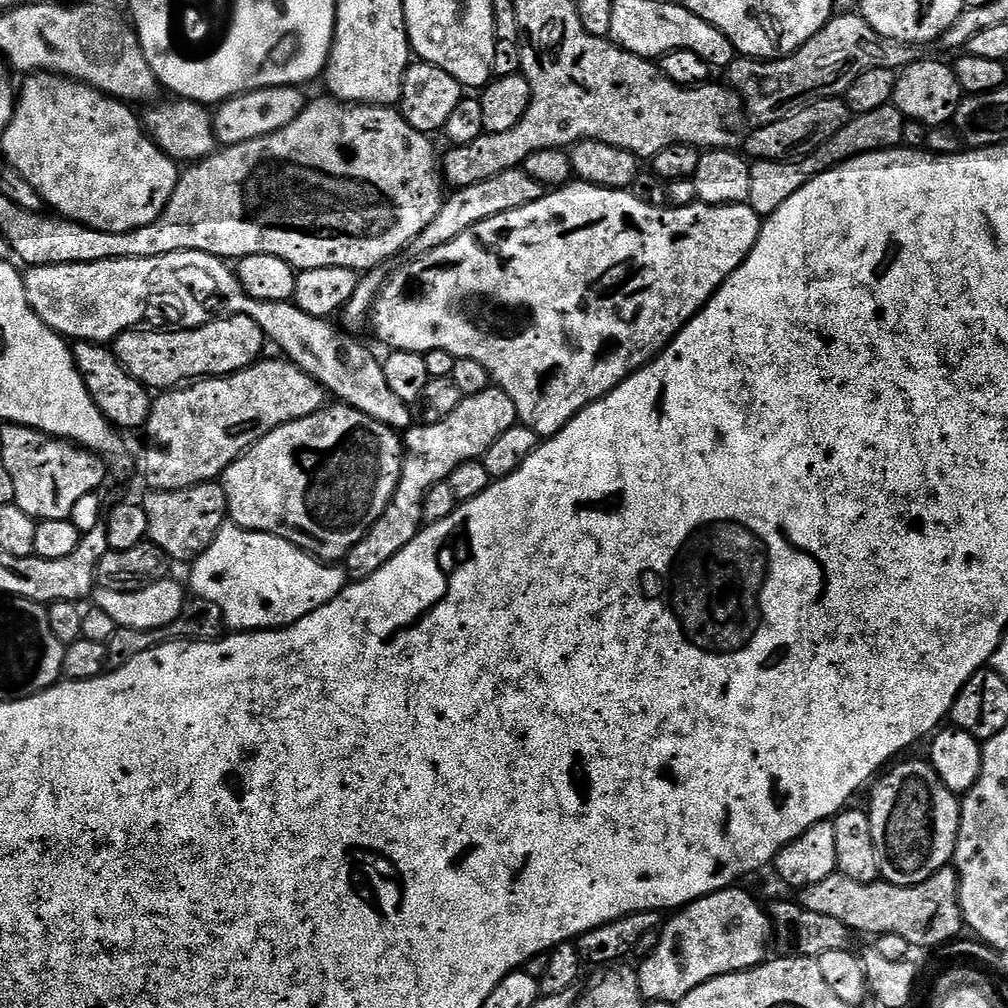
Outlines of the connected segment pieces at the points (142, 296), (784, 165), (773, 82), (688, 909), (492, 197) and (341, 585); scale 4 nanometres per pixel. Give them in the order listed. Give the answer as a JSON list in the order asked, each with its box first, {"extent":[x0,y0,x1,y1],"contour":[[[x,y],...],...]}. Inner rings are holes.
[{"extent":[23,252,413,430],"contour":[[[175,252],[174,254],[162,254],[154,258],[122,258],[121,260],[103,260],[102,262],[90,262],[89,264],[63,264],[62,266],[42,266],[41,268],[28,268],[23,273],[24,285],[26,286],[26,298],[30,302],[30,306],[38,314],[38,318],[46,326],[50,326],[55,332],[67,338],[72,342],[91,342],[94,344],[107,345],[109,342],[115,341],[117,336],[121,336],[124,332],[131,332],[139,329],[143,320],[149,320],[152,326],[171,326],[176,330],[187,330],[190,328],[201,328],[204,324],[209,324],[215,320],[222,320],[226,316],[245,316],[246,318],[254,318],[254,322],[258,322],[258,326],[262,330],[265,341],[269,345],[277,344],[281,348],[283,355],[291,360],[293,364],[297,364],[306,374],[310,374],[310,378],[317,380],[324,389],[329,393],[336,395],[335,399],[339,403],[348,405],[349,408],[358,410],[362,414],[366,414],[370,418],[374,418],[378,422],[382,422],[387,428],[393,430],[407,430],[413,427],[412,409],[406,402],[402,402],[402,398],[398,398],[398,394],[394,394],[394,390],[390,390],[389,384],[386,382],[386,374],[381,357],[375,356],[370,349],[364,344],[359,344],[352,335],[343,327],[335,328],[331,319],[323,316],[311,316],[301,310],[295,302],[283,300],[282,302],[262,302],[250,298],[250,294],[246,294],[246,290],[241,286],[239,278],[236,277],[235,271],[219,256],[211,256],[205,252]]]},{"extent":[747,103,904,218],"contour":[[[893,103],[887,104],[878,110],[870,110],[870,114],[853,115],[852,120],[846,122],[846,126],[842,126],[839,134],[834,134],[830,142],[818,146],[808,156],[794,160],[755,161],[750,170],[750,194],[747,204],[761,218],[772,216],[774,210],[778,210],[778,206],[786,202],[786,198],[794,198],[794,194],[798,194],[798,190],[802,190],[802,186],[809,184],[815,176],[820,176],[823,172],[828,172],[831,168],[837,168],[838,165],[850,162],[859,156],[901,147],[904,143],[902,138],[904,122],[902,110],[898,110]]]},{"extent":[726,14,921,125],"contour":[[[836,14],[806,46],[780,60],[737,58],[726,70],[727,83],[740,95],[753,125],[778,122],[816,100],[843,97],[866,70],[899,70],[921,59],[919,47],[886,38],[859,14]]]},{"extent":[636,886,774,1005],"contour":[[[740,886],[723,888],[711,892],[709,896],[697,898],[693,904],[683,905],[682,910],[672,921],[659,929],[660,941],[652,953],[639,961],[636,977],[640,983],[640,995],[648,1002],[670,1002],[679,1005],[690,990],[710,982],[715,976],[725,976],[731,972],[745,972],[748,968],[757,968],[765,963],[769,955],[768,943],[774,940],[772,917],[754,897],[743,892]]]},{"extent":[410,167,546,254],"contour":[[[523,167],[511,168],[502,174],[494,174],[494,178],[486,178],[486,182],[478,182],[474,186],[455,189],[445,199],[443,207],[438,212],[438,218],[418,234],[418,238],[410,245],[411,251],[423,254],[430,250],[438,250],[438,246],[446,246],[446,242],[454,242],[458,234],[470,230],[478,222],[486,218],[494,218],[503,212],[526,206],[530,202],[538,202],[546,194],[546,190],[530,174],[524,172]]]},{"extent":[190,522,350,632],"contour":[[[231,522],[220,527],[214,542],[210,542],[210,550],[191,561],[190,568],[195,595],[214,602],[222,610],[225,625],[241,632],[289,628],[338,598],[350,583],[343,567],[317,560],[309,552],[286,542],[286,538],[255,532]]]}]

